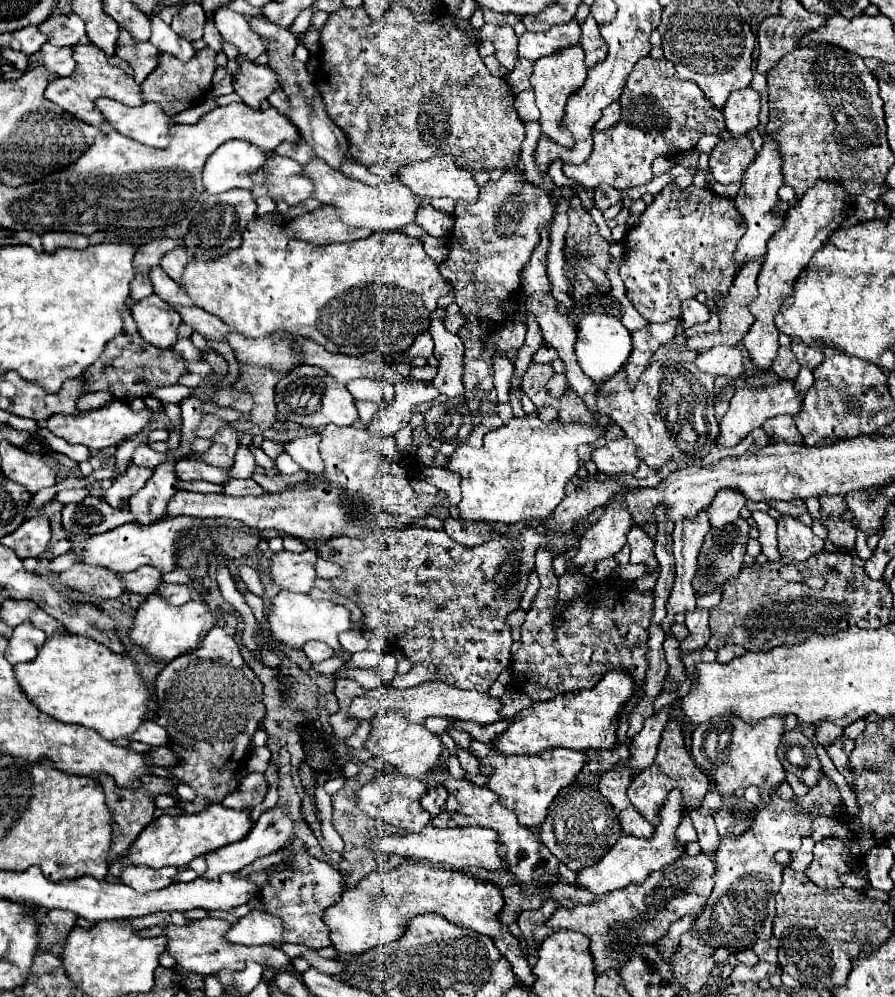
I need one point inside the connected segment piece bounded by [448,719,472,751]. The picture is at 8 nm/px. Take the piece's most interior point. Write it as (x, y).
(462, 739)

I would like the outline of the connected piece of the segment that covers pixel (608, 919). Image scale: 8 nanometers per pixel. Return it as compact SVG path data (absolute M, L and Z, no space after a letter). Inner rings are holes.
M684 854L674 864L670 864L670 868L654 872L654 876L650 876L650 880L638 888L622 888L622 892L610 892L606 900L596 900L588 906L580 904L572 910L556 908L544 924L554 930L564 928L584 934L590 940L590 956L594 960L596 974L610 970L620 972L636 946L654 944L666 934L670 924L682 916L698 916L700 908L706 904L704 900L712 892L712 876L714 860L710 860L708 854L694 858Z

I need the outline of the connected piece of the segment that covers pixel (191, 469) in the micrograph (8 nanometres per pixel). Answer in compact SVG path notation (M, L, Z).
M180 460L176 464L176 476L192 482L192 480L206 480L206 482L214 482L214 484L222 484L228 480L228 470L226 468L216 468L216 466L208 466L200 460Z

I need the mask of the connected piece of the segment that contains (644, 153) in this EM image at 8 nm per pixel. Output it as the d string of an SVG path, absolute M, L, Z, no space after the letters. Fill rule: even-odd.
M642 58L630 72L620 96L622 118L610 130L594 132L594 148L590 158L580 164L564 164L564 174L576 182L574 192L582 200L584 210L592 208L594 188L610 184L618 190L636 188L648 184L652 176L652 162L658 156L676 156L680 152L696 148L704 134L720 134L724 126L722 112L710 104L704 92L690 80L680 80L674 66L666 58Z

